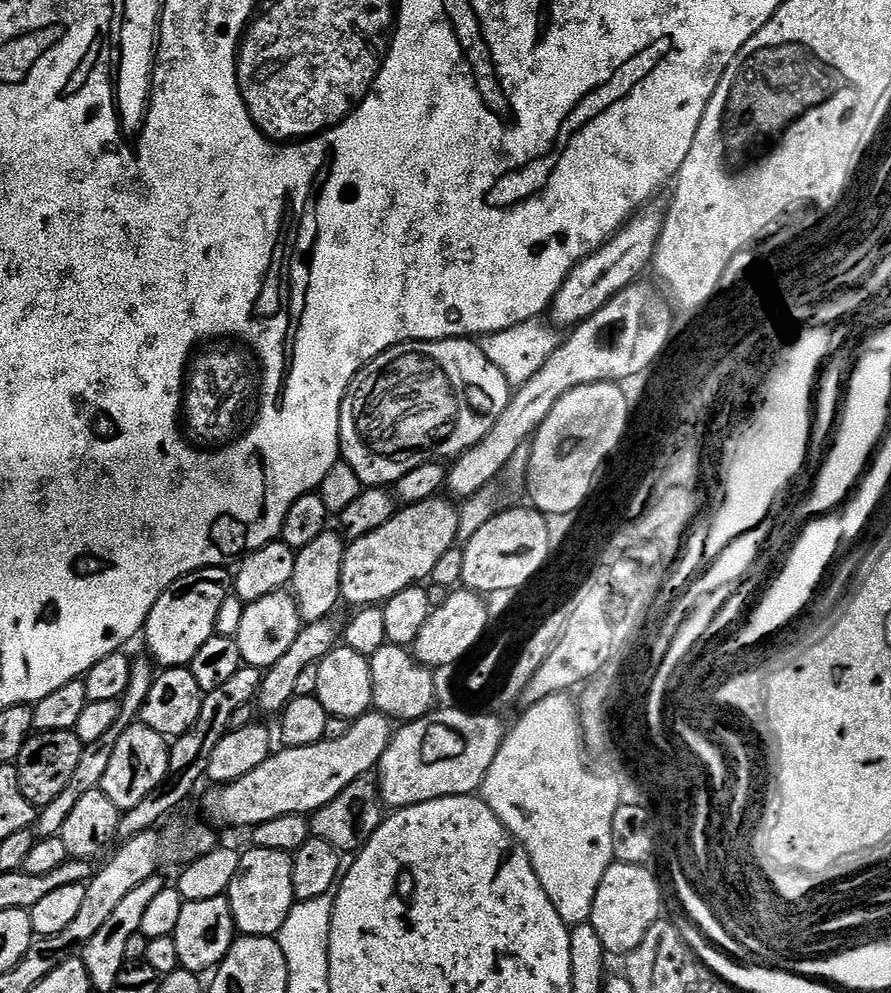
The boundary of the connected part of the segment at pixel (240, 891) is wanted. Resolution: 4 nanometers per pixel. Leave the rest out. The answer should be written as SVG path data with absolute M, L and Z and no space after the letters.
M255 846L249 847L249 852L246 851L241 855L240 865L238 866L238 874L234 874L234 882L230 882L230 886L227 890L227 898L230 902L230 910L234 914L234 922L236 923L237 933L246 936L271 936L275 937L276 933L279 932L282 922L286 922L286 914L290 914L292 905L296 900L294 894L294 878L292 877L292 856L287 852L279 852L278 850L266 850L265 848L258 848Z

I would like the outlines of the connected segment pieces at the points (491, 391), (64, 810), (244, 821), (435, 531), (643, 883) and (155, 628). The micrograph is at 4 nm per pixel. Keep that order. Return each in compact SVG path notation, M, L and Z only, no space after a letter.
M472 338L454 340L413 340L407 344L399 344L370 361L359 374L353 378L344 401L340 407L340 450L342 460L349 464L364 486L392 486L402 474L410 474L418 466L429 462L448 462L461 456L468 448L472 448L488 431L496 425L502 410L506 410L510 399L510 389L506 378L502 378L502 370L494 366L482 354L479 343Z
M136 658L132 660L130 686L126 686L126 694L123 700L119 701L120 713L114 722L114 726L110 726L110 730L106 730L106 734L102 734L102 738L84 745L82 758L78 762L78 770L74 770L74 778L70 778L70 782L66 782L66 790L62 790L62 794L58 794L58 798L54 798L54 802L43 805L39 809L34 825L37 837L60 835L66 818L70 818L74 805L81 800L82 794L99 788L102 782L102 774L106 774L106 769L110 767L110 757L114 755L114 746L118 746L118 738L122 738L126 729L131 724L137 723L138 717L141 715L143 704L146 702L147 694L150 693L153 684L154 671L152 672L152 668L154 669L154 664L151 659L138 660Z
M370 710L359 719L351 721L346 734L342 734L342 738L333 740L325 738L316 744L298 746L297 748L281 747L281 752L280 749L273 751L272 755L266 758L266 762L262 762L262 766L258 766L258 770L250 770L250 774L229 784L213 787L211 789L213 792L206 793L204 812L209 816L207 819L216 826L233 824L236 828L251 830L257 824L270 822L270 818L282 818L286 814L317 812L322 806L326 806L326 802L330 802L330 798L338 798L338 794L342 794L342 790L346 790L346 786L350 786L350 782L371 773L370 770L373 771L379 765L386 746L392 740L393 731L394 728L389 717L378 711Z
M433 498L401 507L378 530L353 539L344 549L342 562L343 603L352 606L382 606L394 594L427 581L438 558L457 543L460 516L453 501Z
M614 862L606 870L602 878L602 886L598 886L598 894L594 894L594 906L590 923L598 930L598 938L602 938L605 953L623 957L632 952L642 938L646 938L646 930L661 919L660 884L652 873L651 867L642 864L621 864Z
M199 568L175 581L159 596L142 629L149 657L163 669L187 667L215 635L219 607L231 595L234 578L228 568Z

